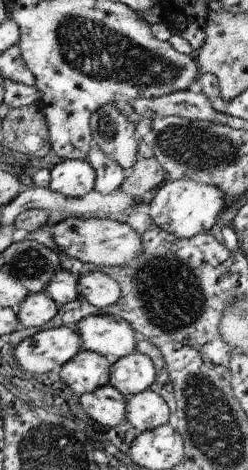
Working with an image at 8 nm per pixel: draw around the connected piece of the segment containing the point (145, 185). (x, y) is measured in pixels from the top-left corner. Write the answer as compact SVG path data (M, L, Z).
M139 158L127 172L119 193L140 199L141 195L160 187L167 180L166 173L155 158Z

